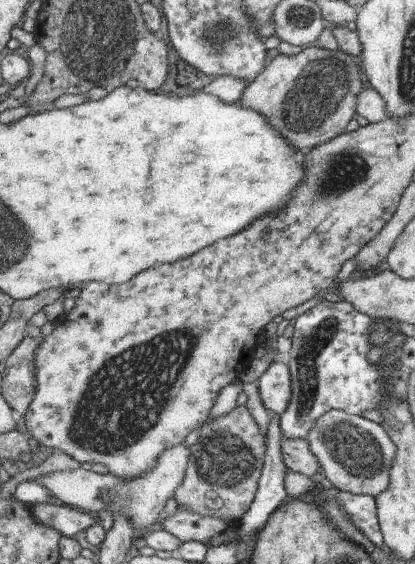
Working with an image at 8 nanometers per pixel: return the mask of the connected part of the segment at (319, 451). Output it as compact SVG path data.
M332 409L319 418L308 440L314 454L319 456L324 464L326 460L330 460L330 464L340 464L340 470L344 467L344 472L338 470L338 480L344 482L336 482L340 491L375 497L389 487L389 468L393 461L395 444L381 424L362 415L351 415L342 409Z

